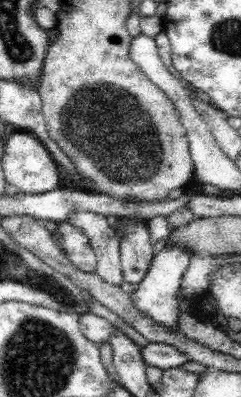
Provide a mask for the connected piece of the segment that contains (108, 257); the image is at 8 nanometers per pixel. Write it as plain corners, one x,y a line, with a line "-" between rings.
83,212
73,214
71,225
88,236
90,246
96,252
96,273
105,282
120,287
124,276
120,261
120,242
105,217

